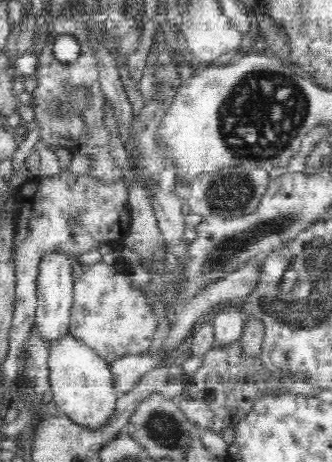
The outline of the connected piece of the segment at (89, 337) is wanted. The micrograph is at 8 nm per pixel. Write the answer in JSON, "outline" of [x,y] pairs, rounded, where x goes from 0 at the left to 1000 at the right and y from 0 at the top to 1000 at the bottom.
{"outline":[[[307,563],[271,576],[223,574],[217,669],[208,712],[235,732],[277,745],[325,786],[380,766],[434,766],[476,693],[458,682],[452,660],[422,628],[392,623],[389,606]]]}

